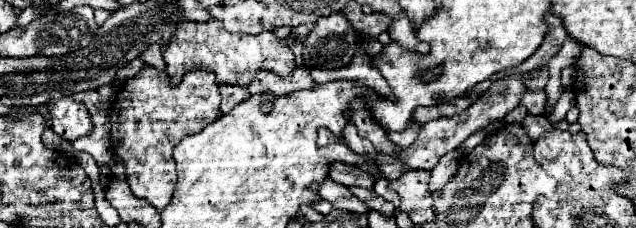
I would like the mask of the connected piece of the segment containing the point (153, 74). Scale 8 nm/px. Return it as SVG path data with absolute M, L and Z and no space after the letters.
M145 66L133 78L125 80L117 90L121 90L121 92L113 98L113 104L111 104L113 152L125 164L127 182L133 190L133 194L145 198L157 210L163 210L173 196L175 180L177 180L177 170L175 170L173 156L171 156L173 148L185 136L201 132L201 128L195 128L195 120L203 120L205 124L211 124L221 116L219 86L217 86L217 82L213 82L213 74L209 74L209 72L189 72L189 76L185 76L185 80L177 88L173 88L173 86L169 86L167 74L163 70L155 70L153 66Z

